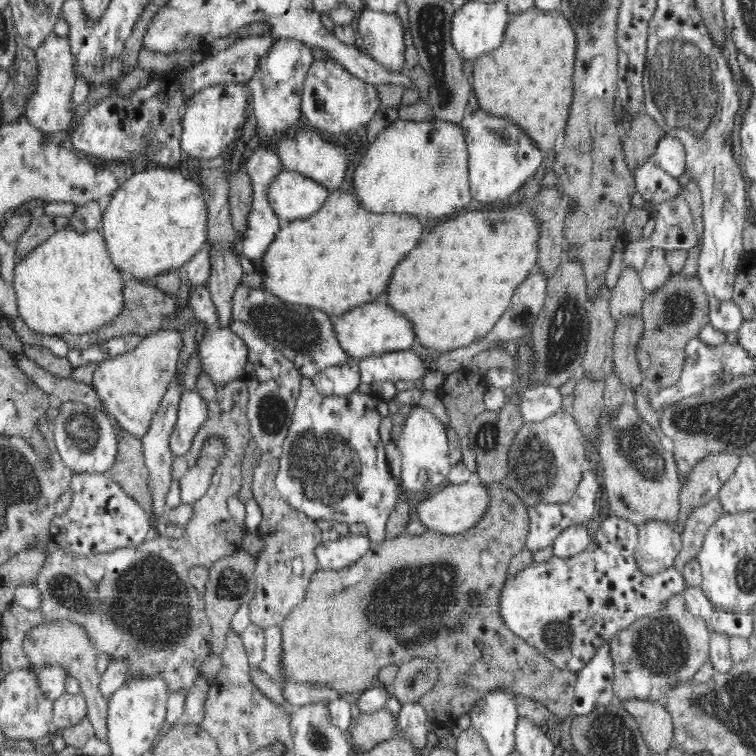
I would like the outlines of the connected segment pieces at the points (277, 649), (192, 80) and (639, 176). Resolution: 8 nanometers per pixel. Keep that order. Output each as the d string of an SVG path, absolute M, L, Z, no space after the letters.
M272 625L265 631L264 660L260 662L258 668L283 689L287 680L287 674L283 670L283 649L281 625Z
M263 35L261 37L249 37L246 39L238 38L231 46L228 46L226 50L221 52L215 52L212 56L205 56L205 59L198 64L198 66L190 68L190 70L184 73L184 95L187 96L188 101L193 94L208 88L208 86L214 86L220 83L248 83L252 76L256 73L259 66L260 59L264 57L272 48L276 40Z
M652 158L646 159L640 168L633 172L636 191L640 200L646 205L648 202L656 207L660 202L672 200L684 189L680 187L677 178L669 176L662 168L654 164Z

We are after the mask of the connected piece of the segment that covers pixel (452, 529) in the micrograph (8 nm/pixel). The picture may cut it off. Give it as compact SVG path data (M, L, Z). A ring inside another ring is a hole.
M473 479L458 485L449 483L444 488L438 488L438 492L426 500L420 500L416 504L416 516L420 516L420 522L426 530L456 536L480 522L486 514L487 502L487 487L482 482Z

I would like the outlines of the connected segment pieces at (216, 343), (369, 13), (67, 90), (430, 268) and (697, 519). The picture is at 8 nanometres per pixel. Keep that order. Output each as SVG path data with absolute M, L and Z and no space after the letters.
M207 328L198 351L202 371L208 373L214 388L244 376L248 345L232 329Z
M363 8L358 18L362 46L384 70L400 73L405 63L404 28L396 13Z
M51 33L42 48L35 52L35 58L39 69L38 85L36 92L30 96L25 105L24 117L38 129L49 133L64 132L72 126L77 107L73 102L77 76L75 76L75 58L71 52L70 39L68 36Z
M512 204L512 206L506 206L504 210L482 210L482 212L466 212L457 215L455 218L435 226L431 231L424 231L418 246L407 254L408 258L404 258L404 262L400 262L400 266L396 266L396 278L390 280L392 288L388 288L383 296L394 309L399 310L413 324L416 340L436 354L471 345L473 342L484 338L493 329L496 322L500 321L504 315L504 310L508 308L512 296L515 294L516 288L526 280L528 274L531 274L532 268L538 264L539 241L538 219L534 217L528 204Z
M717 496L705 505L692 510L690 518L686 519L682 532L682 549L674 559L676 570L681 572L690 560L697 557L697 554L702 550L708 529L723 514L724 509Z

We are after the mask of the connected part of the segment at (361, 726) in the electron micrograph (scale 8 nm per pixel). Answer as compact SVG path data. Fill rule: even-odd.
M384 707L372 714L360 713L356 722L349 726L347 736L358 748L357 752L364 752L395 736L398 728L396 724L398 720Z

